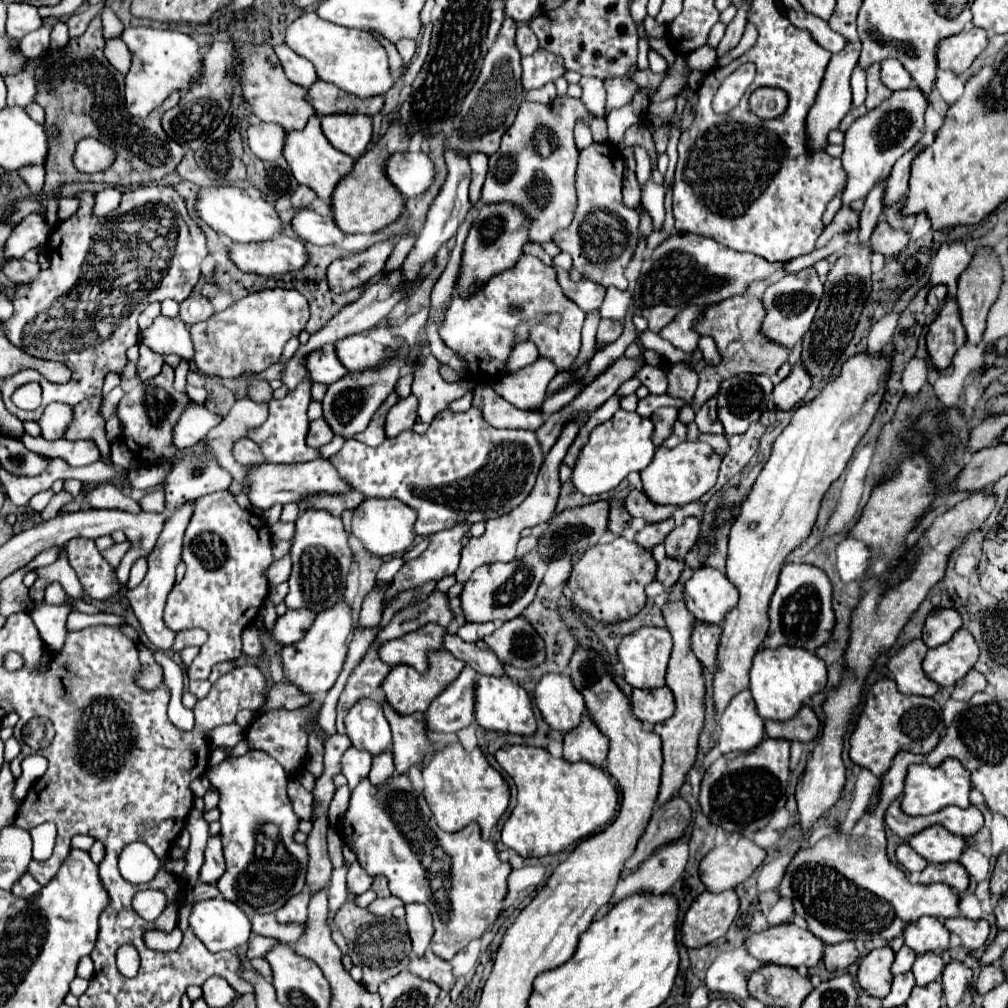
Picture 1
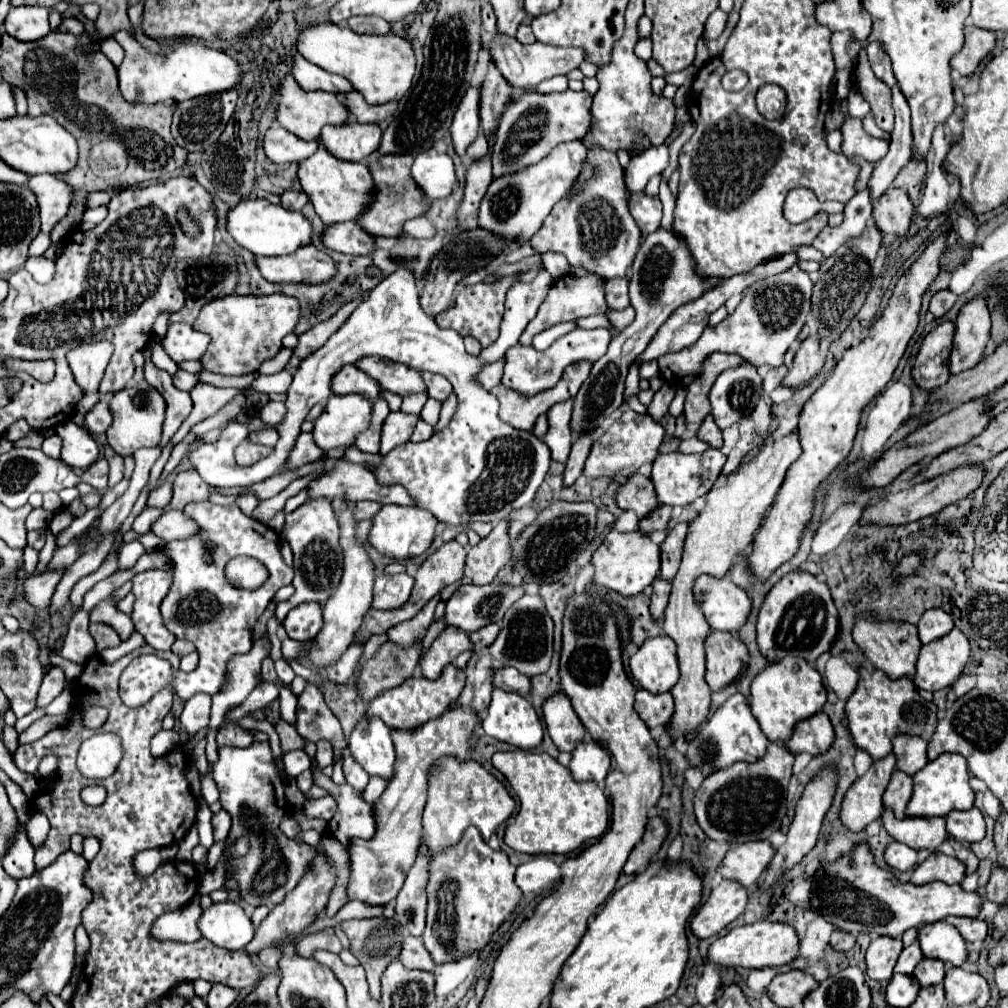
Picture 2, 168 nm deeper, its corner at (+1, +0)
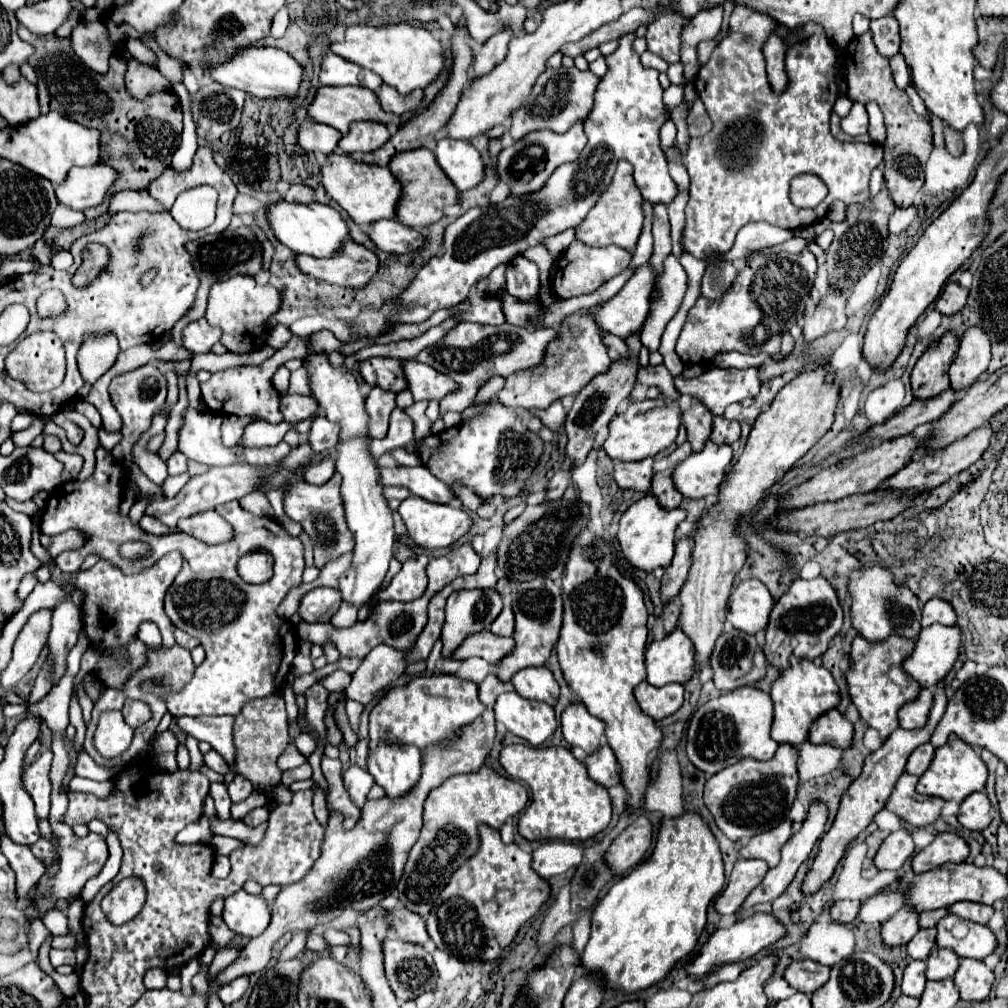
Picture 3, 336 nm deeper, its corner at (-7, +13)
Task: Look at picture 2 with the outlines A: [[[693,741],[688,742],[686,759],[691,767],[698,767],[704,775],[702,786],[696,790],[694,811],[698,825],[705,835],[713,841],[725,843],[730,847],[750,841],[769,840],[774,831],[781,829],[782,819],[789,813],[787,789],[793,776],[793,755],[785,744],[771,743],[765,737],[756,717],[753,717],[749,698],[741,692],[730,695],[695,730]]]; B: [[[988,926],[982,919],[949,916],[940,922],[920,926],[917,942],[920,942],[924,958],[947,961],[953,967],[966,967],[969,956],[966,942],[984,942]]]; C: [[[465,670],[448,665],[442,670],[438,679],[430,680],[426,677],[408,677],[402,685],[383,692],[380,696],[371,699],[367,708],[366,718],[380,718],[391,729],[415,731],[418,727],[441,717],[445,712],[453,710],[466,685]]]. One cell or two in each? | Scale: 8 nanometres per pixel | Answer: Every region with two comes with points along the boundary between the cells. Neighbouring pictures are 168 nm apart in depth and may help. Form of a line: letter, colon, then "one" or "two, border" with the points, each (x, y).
A: two, border (769, 742), (758, 760), (736, 761), (726, 768), (713, 771), (705, 778)
B: two, border (943, 920), (951, 924), (967, 941)
C: one

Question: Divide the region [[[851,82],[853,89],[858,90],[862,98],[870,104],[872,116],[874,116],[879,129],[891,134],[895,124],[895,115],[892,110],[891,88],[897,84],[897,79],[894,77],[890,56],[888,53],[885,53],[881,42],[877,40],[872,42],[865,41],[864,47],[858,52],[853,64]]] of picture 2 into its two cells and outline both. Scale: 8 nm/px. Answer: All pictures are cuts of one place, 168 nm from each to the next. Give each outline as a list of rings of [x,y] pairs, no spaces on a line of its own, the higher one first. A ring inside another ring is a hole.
[[[877,40],[872,42],[865,41],[864,48],[867,51],[867,59],[871,65],[872,72],[876,74],[876,77],[891,88],[896,85],[897,79],[894,77],[891,59],[888,53],[885,53],[883,44]]]
[[[864,47],[858,52],[853,64],[851,82],[853,89],[858,90],[862,98],[870,104],[872,116],[874,116],[879,129],[891,134],[895,124],[891,87],[885,85],[872,72],[871,65],[867,59],[867,51],[865,51]]]

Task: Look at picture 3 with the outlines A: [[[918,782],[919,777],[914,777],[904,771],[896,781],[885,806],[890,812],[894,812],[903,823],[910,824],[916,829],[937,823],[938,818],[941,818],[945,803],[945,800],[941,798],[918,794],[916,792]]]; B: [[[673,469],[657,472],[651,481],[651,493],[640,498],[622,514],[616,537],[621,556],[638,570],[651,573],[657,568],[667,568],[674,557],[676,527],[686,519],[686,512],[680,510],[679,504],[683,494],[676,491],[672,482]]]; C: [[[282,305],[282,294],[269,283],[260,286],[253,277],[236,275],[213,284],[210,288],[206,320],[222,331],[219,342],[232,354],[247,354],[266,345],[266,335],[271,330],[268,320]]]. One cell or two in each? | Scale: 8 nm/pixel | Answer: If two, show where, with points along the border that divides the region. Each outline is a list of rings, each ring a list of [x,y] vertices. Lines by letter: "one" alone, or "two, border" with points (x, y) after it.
A: one
B: two, border (650, 494), (665, 509), (678, 507)
C: one

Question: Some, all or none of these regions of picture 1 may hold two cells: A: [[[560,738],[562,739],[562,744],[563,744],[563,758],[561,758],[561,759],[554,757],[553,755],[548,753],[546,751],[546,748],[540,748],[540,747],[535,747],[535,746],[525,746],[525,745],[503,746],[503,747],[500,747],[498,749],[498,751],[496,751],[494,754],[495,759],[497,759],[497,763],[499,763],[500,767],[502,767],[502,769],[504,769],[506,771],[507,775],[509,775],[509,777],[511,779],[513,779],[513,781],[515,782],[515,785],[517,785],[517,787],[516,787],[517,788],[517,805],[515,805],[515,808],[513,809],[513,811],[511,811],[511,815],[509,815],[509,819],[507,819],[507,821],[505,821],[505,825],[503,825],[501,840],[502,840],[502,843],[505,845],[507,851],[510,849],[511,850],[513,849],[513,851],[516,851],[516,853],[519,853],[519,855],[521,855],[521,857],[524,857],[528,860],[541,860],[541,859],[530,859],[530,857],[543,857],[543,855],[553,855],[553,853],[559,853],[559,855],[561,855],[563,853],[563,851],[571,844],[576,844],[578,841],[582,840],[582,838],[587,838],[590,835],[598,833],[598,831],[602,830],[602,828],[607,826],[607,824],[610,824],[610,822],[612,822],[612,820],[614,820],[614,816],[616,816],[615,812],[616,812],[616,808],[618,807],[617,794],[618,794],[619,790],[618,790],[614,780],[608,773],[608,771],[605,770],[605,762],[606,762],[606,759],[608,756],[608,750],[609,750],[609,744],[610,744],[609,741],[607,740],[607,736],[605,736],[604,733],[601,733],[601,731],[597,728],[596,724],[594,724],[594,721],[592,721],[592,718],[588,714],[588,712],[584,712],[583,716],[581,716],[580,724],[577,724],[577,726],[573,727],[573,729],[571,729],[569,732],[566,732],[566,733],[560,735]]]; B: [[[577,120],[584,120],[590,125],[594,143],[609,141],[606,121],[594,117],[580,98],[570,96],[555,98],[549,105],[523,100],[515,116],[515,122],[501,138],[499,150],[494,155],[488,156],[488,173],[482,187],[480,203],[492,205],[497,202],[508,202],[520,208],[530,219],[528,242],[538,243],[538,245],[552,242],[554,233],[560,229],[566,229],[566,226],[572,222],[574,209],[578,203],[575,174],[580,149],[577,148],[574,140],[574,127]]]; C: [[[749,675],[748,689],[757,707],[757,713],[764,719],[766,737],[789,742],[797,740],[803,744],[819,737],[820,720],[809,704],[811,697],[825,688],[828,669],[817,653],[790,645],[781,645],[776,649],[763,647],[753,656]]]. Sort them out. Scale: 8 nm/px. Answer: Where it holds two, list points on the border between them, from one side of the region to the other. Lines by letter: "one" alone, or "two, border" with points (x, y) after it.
A: two, border (563, 758), (569, 761), (587, 760), (592, 764), (604, 767)
B: one
C: two, border (808, 705), (804, 704), (789, 719), (779, 721), (774, 719), (764, 720)

